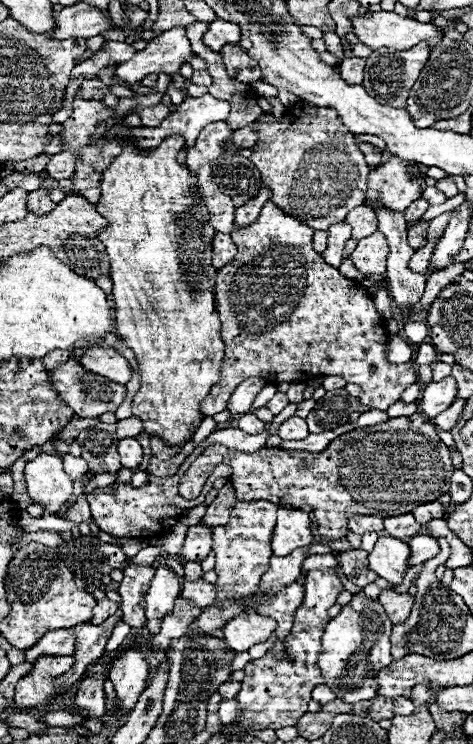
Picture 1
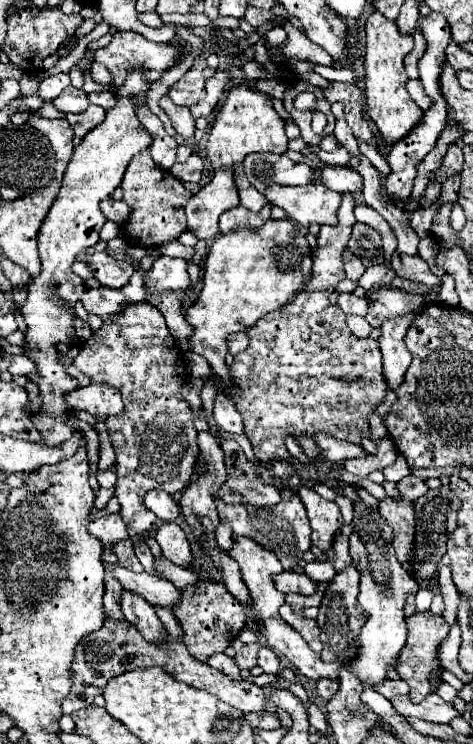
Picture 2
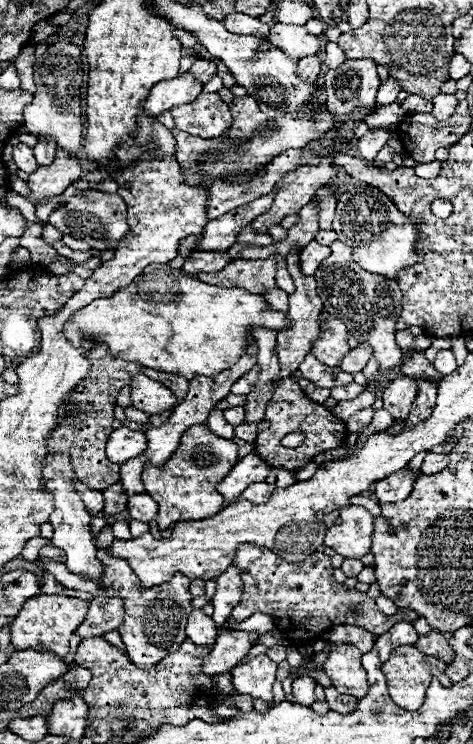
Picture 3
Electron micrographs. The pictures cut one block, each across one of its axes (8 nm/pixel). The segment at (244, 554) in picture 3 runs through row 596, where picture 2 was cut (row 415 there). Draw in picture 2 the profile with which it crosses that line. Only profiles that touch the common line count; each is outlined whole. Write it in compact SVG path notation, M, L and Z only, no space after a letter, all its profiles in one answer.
M352 192L342 194L340 208L336 210L338 224L322 226L316 240L316 250L312 250L312 280L304 284L302 292L286 304L282 310L270 312L262 316L246 334L250 344L244 352L234 356L234 364L230 372L240 388L240 394L232 394L238 412L242 414L244 432L256 452L260 462L266 462L266 456L274 456L274 460L290 460L290 454L284 446L286 436L314 436L316 430L328 432L346 442L360 444L364 438L370 438L368 416L374 412L378 404L386 398L386 384L382 376L382 354L378 342L372 338L358 338L346 326L346 314L340 312L334 304L330 304L330 294L336 290L336 284L346 278L342 252L348 244L354 218L354 196Z

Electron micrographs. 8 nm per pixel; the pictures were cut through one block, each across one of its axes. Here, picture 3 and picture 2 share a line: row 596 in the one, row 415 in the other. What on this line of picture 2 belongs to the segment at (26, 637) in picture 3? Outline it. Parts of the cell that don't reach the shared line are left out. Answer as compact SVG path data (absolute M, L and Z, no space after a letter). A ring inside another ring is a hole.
M134 70L126 76L126 84L118 90L118 104L106 112L106 120L92 132L88 132L82 144L74 150L62 180L60 194L54 200L48 218L38 232L42 270L38 276L28 280L28 298L20 308L20 314L26 322L26 342L22 350L38 368L38 372L28 374L26 378L38 384L42 396L40 412L32 414L32 422L36 430L40 430L42 442L48 446L60 446L70 440L74 432L82 432L78 426L68 424L68 412L72 408L66 402L66 394L78 386L78 380L68 376L64 364L58 360L58 344L72 346L78 342L74 330L74 306L84 292L84 280L72 272L72 264L80 252L100 240L98 232L106 220L98 204L112 198L112 192L118 188L130 158L152 144L152 136L138 122L132 104L134 100L146 102L148 88L150 84L144 80L142 70ZM56 300L62 300L66 304L56 304Z

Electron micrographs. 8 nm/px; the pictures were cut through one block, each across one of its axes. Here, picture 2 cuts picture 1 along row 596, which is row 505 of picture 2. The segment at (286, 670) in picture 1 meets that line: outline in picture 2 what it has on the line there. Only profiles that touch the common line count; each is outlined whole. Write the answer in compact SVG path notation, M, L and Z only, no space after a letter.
M300 488L298 496L308 512L310 528L312 528L312 544L318 546L322 552L328 550L334 542L336 532L342 526L342 514L336 502L324 500L312 488Z

